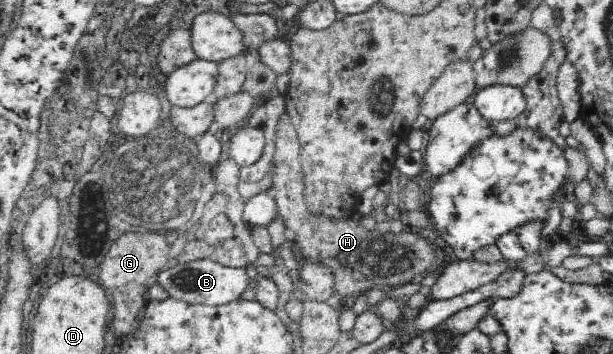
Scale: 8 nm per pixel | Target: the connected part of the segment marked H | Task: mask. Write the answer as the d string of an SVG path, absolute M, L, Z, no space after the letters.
M288 112L280 115L276 128L275 155L271 164L272 197L289 232L296 238L302 259L320 261L334 271L333 293L341 295L342 308L350 307L354 298L369 289L390 290L407 282L418 283L434 262L434 250L428 240L411 228L400 233L369 231L352 218L331 220L323 214L310 214L304 200L304 177L296 127Z

